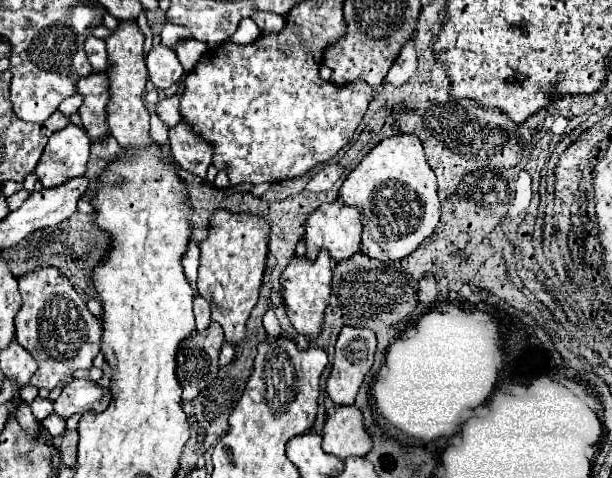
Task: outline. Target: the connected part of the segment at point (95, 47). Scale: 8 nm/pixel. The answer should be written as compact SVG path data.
M88 36L88 40L86 40L86 54L88 54L88 60L90 60L94 72L106 72L110 68L110 60L108 60L108 54L106 54L104 40Z

